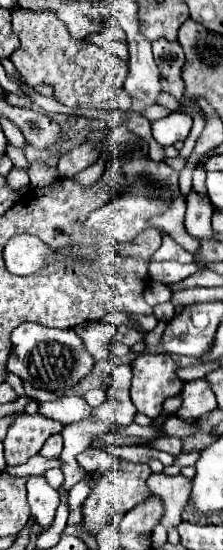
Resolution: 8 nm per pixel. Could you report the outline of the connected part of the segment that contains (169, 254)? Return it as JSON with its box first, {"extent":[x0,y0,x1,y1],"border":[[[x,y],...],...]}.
{"extent":[151,231,192,262],"border":[[[162,231],[162,244],[156,254],[152,256],[151,261],[160,262],[162,260],[176,260],[176,262],[192,262],[192,254],[180,248],[173,238],[167,233]]]}

